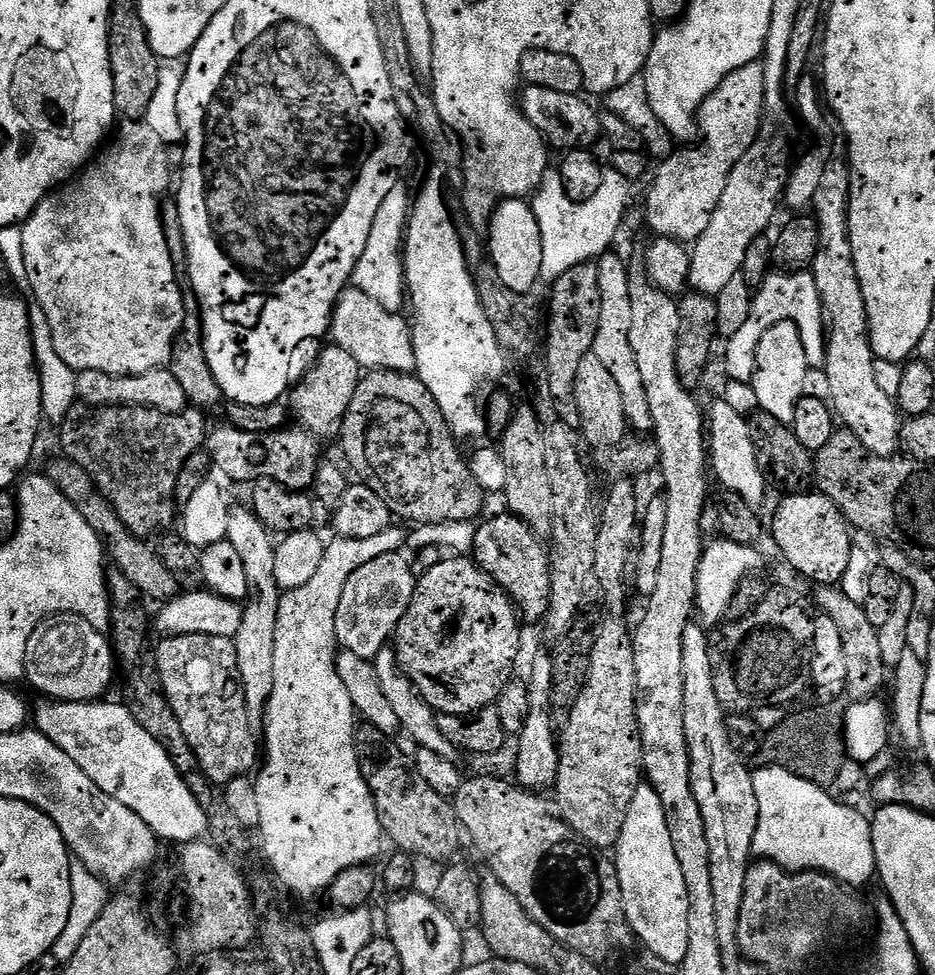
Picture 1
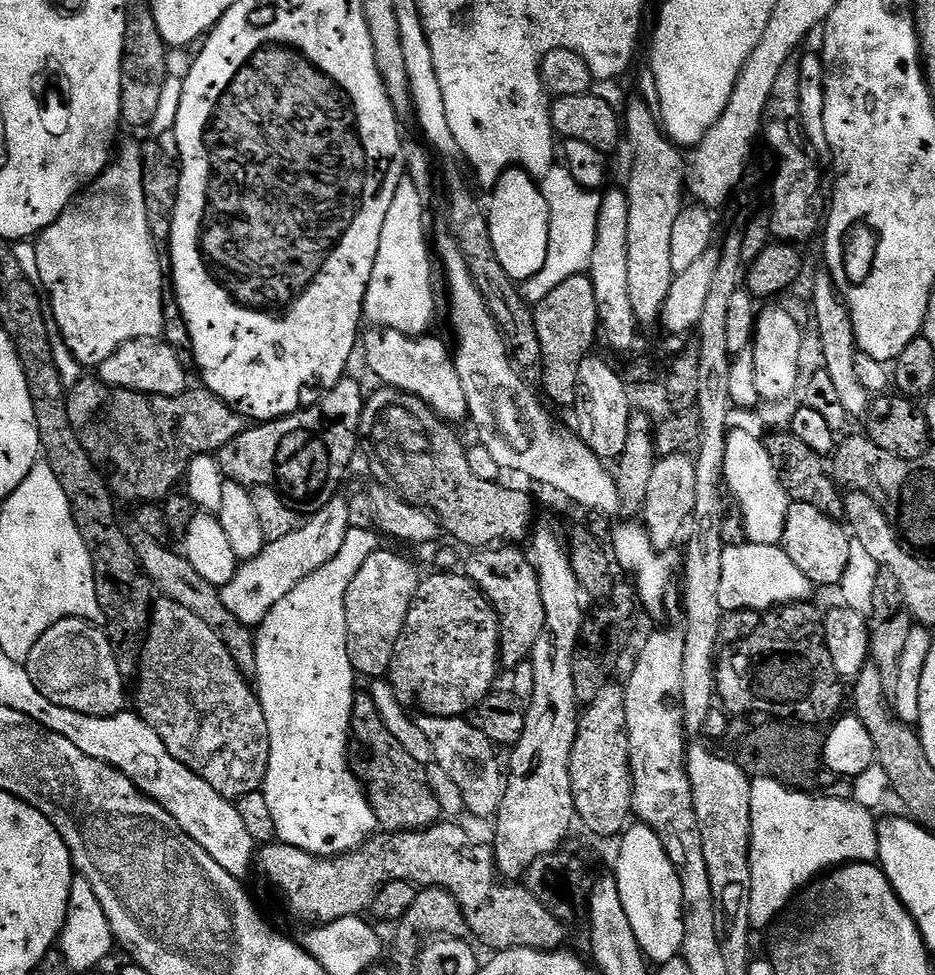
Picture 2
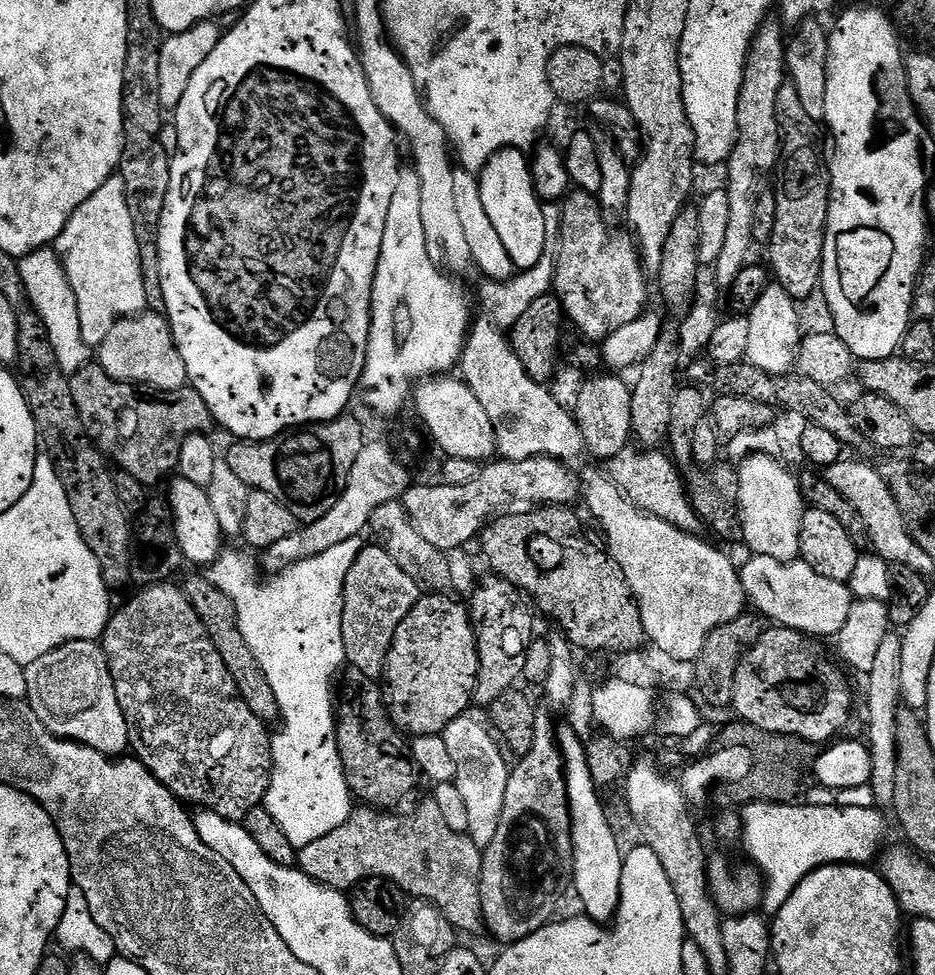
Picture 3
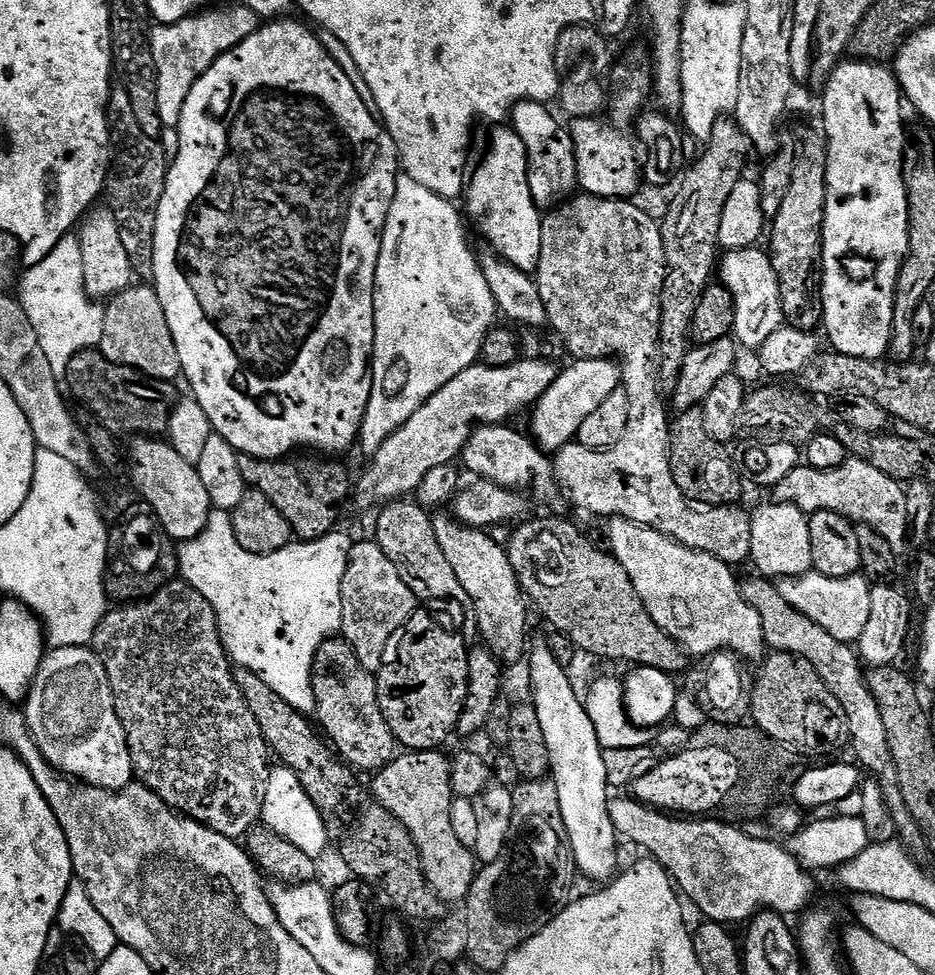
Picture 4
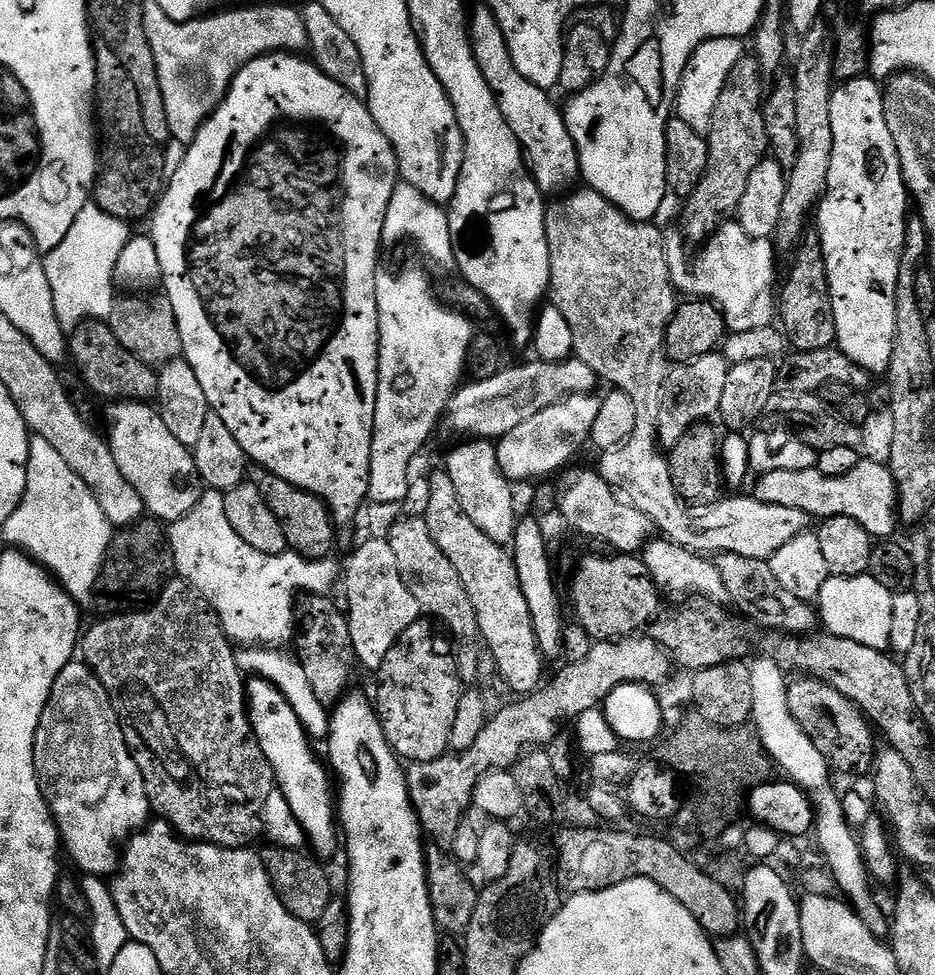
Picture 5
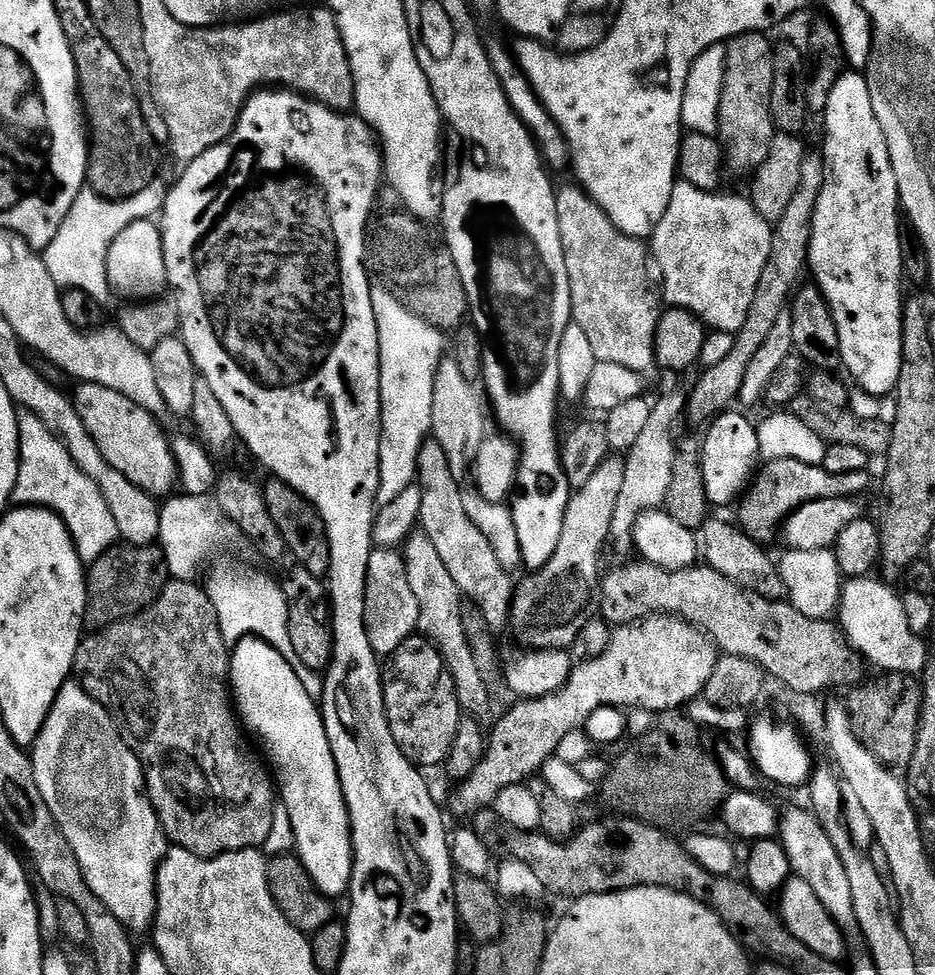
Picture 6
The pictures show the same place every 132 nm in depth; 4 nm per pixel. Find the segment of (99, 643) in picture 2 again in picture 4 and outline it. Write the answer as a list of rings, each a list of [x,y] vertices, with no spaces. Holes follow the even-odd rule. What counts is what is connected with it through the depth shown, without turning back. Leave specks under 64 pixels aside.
[[[91,647],[51,649],[40,663],[22,711],[38,750],[60,775],[90,788],[105,788],[111,792],[120,792],[133,783],[132,755],[128,749],[126,730],[116,713],[110,678],[106,674],[106,666],[102,666]]]

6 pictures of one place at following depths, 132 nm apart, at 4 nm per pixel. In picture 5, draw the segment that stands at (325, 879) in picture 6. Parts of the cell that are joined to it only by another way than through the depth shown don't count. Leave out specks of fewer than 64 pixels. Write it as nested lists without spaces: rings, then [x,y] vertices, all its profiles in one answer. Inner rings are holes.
[[[249,679],[246,684],[246,703],[252,732],[276,775],[275,787],[286,798],[294,818],[302,826],[307,847],[321,861],[328,862],[336,852],[336,836],[338,840],[338,812],[334,807],[333,785],[332,788],[328,785],[329,769],[325,765],[324,769],[319,758],[312,753],[308,745],[309,733],[304,731],[304,724],[298,718],[296,708],[290,706],[288,699],[271,679]]]

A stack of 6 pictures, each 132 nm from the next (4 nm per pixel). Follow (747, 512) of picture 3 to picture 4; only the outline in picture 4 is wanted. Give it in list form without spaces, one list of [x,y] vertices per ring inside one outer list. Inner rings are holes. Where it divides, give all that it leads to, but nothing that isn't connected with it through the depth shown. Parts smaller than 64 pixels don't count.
[[[769,502],[761,506],[757,512],[751,513],[752,517],[752,554],[751,563],[756,563],[756,568],[761,577],[771,578],[773,581],[790,580],[793,576],[805,576],[813,571],[812,551],[810,550],[810,526],[808,516],[792,504],[778,504]]]

